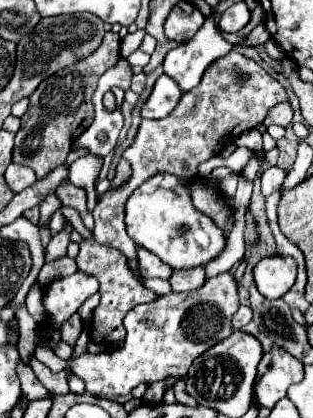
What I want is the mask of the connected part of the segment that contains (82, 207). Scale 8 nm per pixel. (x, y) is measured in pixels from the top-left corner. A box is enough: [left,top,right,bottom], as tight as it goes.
[57,181,93,229]

